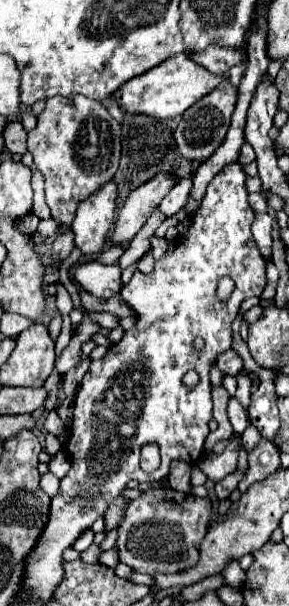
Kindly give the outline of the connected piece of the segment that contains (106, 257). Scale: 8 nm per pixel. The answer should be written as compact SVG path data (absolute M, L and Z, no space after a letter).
M113 245L111 249L107 249L107 251L99 253L95 260L106 265L111 265L117 263L121 255L123 255L121 245Z

